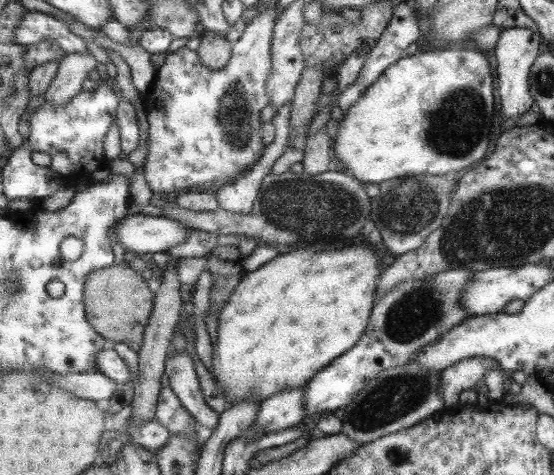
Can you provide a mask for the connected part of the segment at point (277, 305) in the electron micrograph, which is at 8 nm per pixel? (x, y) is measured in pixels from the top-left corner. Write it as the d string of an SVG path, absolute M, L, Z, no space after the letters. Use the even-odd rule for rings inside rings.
M366 247L281 253L258 269L240 275L232 295L217 317L217 340L211 347L211 377L222 389L224 406L241 401L262 402L282 390L303 387L318 371L348 352L360 339L373 309L380 259Z

